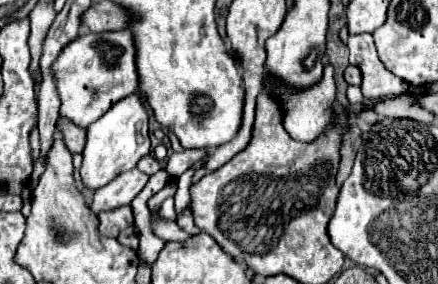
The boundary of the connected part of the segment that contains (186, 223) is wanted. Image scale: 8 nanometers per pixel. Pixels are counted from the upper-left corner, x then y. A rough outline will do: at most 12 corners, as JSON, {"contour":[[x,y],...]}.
{"contour":[[190,207],[178,215],[180,229],[190,235],[198,235],[200,229],[194,225]]}

